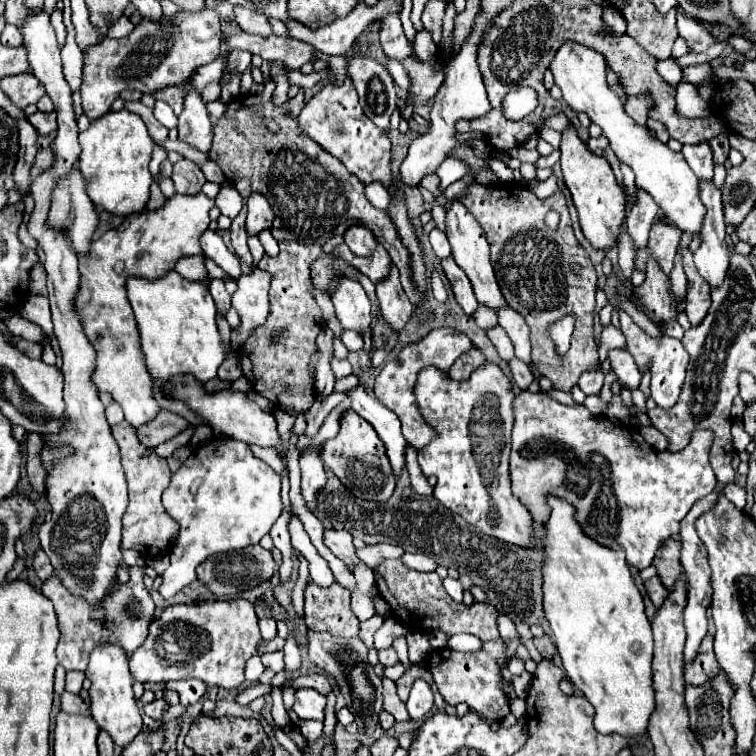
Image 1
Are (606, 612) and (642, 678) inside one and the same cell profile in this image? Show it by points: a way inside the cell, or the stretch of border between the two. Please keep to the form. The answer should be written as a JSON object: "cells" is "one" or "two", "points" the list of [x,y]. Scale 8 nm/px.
{"cells":"one","points":[[627,655],[638,672]]}

